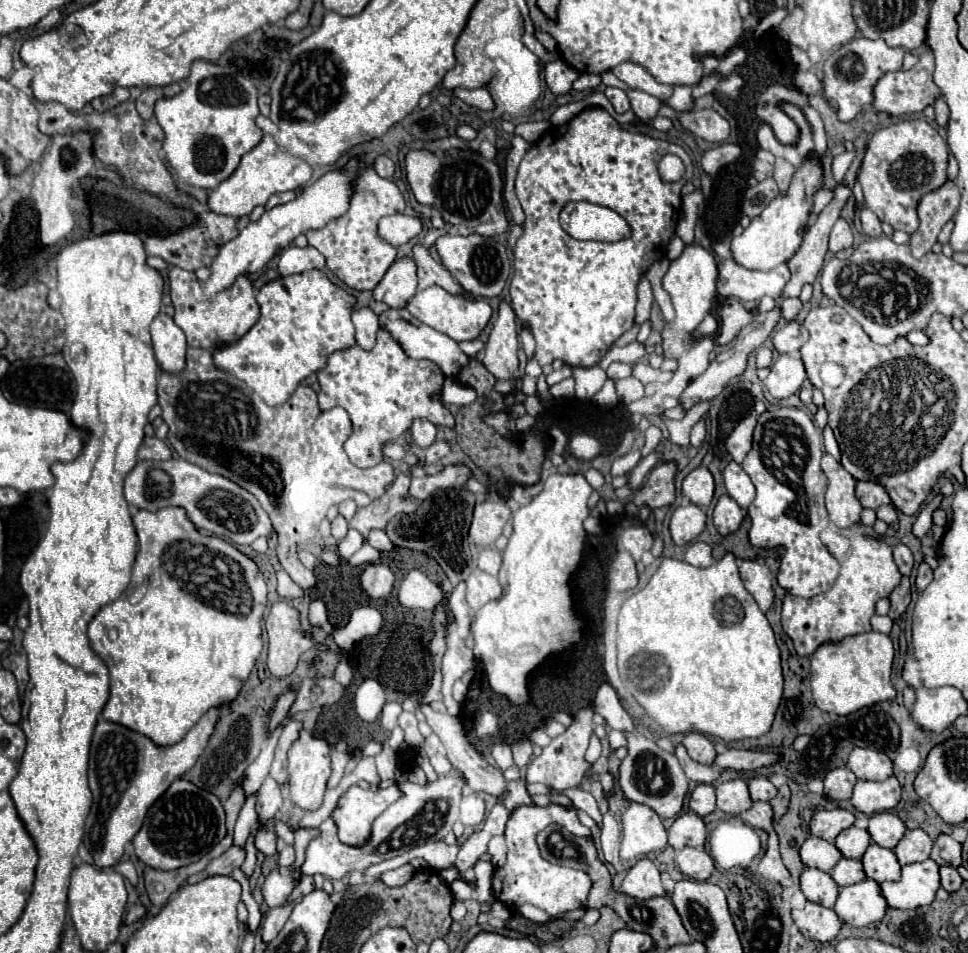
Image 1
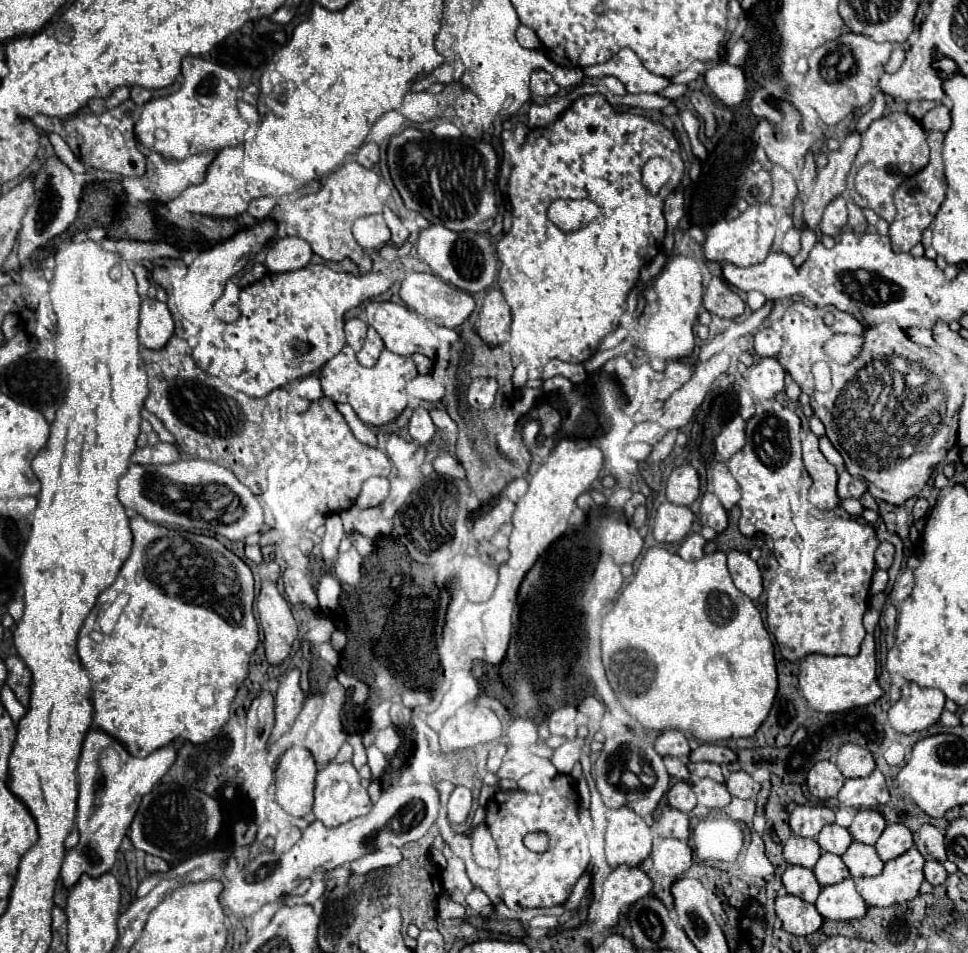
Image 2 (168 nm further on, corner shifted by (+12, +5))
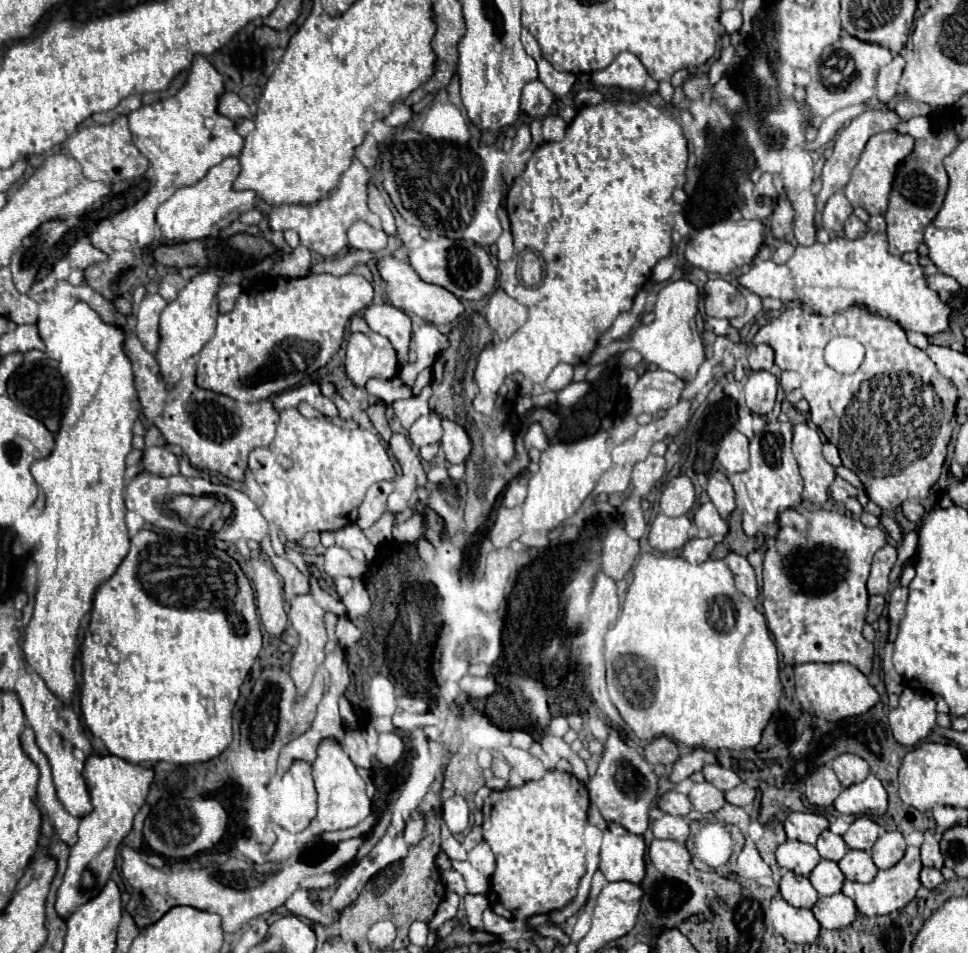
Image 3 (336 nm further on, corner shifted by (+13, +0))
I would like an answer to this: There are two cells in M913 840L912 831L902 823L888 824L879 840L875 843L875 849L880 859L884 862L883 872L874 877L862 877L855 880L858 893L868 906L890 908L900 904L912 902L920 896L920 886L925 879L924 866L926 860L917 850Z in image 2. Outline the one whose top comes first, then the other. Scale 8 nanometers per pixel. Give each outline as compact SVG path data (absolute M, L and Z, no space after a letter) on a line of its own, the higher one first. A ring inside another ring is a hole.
M893 823L885 827L874 846L880 859L887 862L903 855L905 851L915 846L915 843L913 833L906 825Z
M911 847L903 855L884 862L883 872L874 877L862 877L855 880L858 893L868 906L877 906L879 908L890 908L900 904L912 902L917 896L920 896L920 886L925 879L924 866L926 860L916 847Z

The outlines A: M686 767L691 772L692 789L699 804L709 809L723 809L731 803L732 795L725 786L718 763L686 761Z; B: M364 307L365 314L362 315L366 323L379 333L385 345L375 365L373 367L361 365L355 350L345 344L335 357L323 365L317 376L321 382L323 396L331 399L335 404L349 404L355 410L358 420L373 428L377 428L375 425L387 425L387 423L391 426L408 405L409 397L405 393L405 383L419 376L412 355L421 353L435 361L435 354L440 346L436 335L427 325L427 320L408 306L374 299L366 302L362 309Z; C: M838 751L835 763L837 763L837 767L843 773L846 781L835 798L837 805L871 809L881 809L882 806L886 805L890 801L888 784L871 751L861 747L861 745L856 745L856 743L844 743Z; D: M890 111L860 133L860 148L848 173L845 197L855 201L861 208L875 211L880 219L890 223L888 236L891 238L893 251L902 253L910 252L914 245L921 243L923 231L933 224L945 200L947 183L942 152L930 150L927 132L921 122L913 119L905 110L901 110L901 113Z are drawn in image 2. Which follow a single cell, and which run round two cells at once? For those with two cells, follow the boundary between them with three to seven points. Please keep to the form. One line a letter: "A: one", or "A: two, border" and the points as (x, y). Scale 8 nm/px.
A: two, border (692, 779), (694, 777), (708, 777), (723, 783)
B: two, border (385, 348), (398, 354), (411, 356)
C: two, border (877, 768), (867, 776), (846, 779)
D: two, border (930, 150), (927, 163), (914, 173), (910, 173), (894, 191), (895, 215), (891, 223)

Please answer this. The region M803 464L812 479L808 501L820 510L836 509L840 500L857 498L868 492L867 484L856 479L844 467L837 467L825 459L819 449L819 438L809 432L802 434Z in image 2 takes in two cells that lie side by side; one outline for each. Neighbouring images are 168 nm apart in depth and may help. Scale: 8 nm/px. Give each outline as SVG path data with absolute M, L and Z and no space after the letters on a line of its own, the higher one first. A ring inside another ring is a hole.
M811 430L802 434L802 458L813 482L811 489L808 489L811 507L836 509L840 504L837 493L838 467L825 459L819 449L819 438Z
M838 467L837 493L840 500L857 498L868 492L867 484L862 479L856 479L844 467Z

